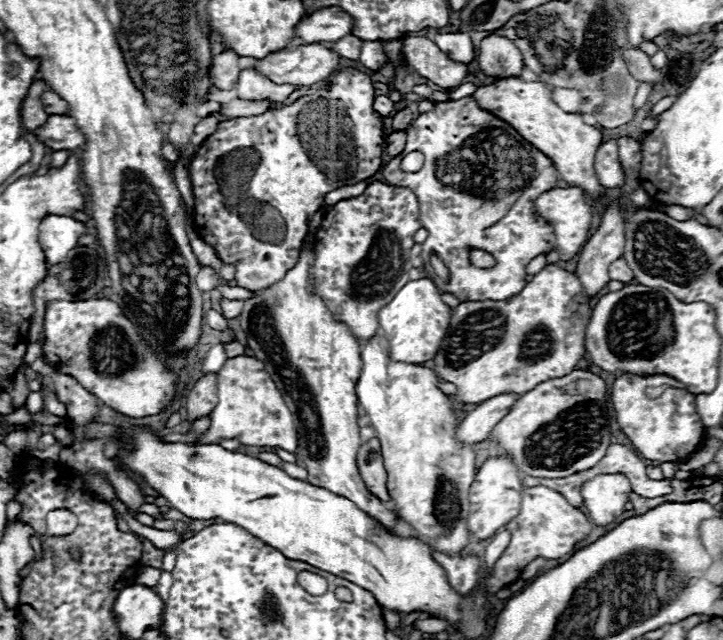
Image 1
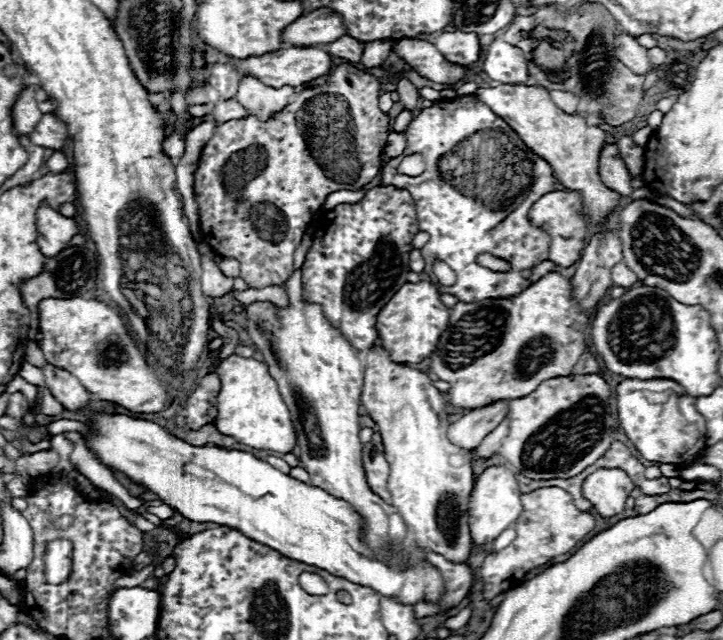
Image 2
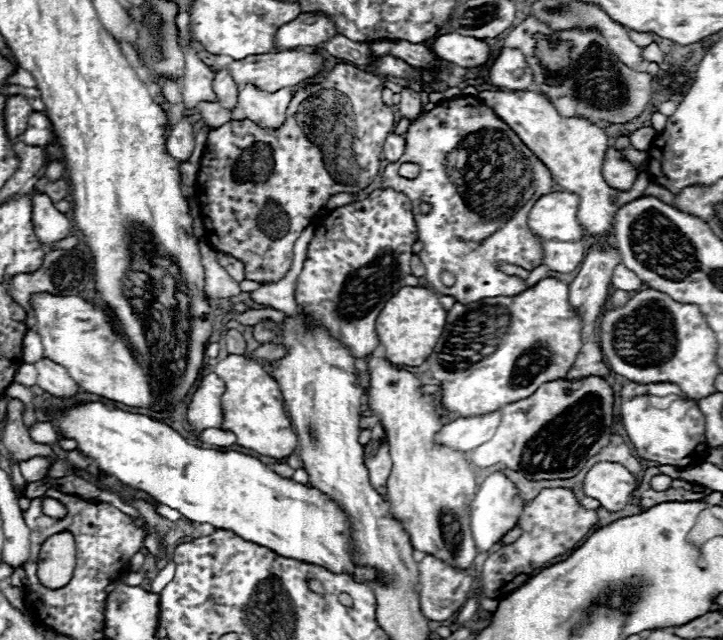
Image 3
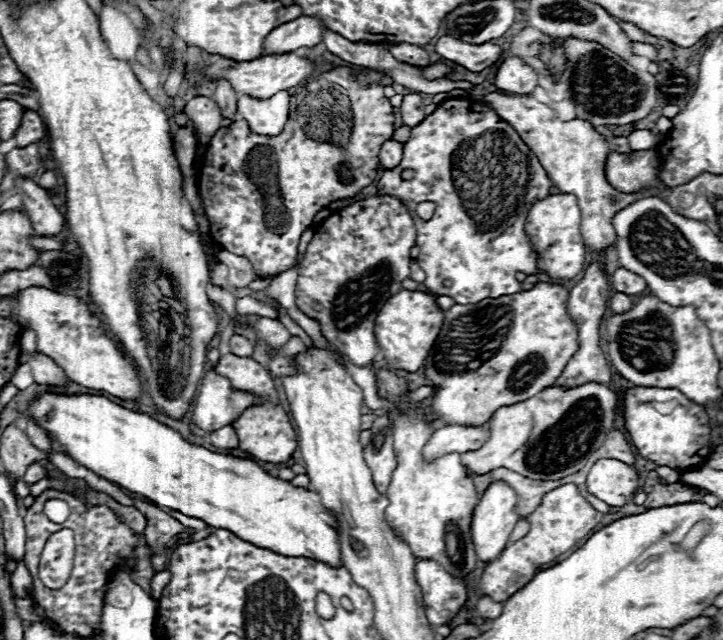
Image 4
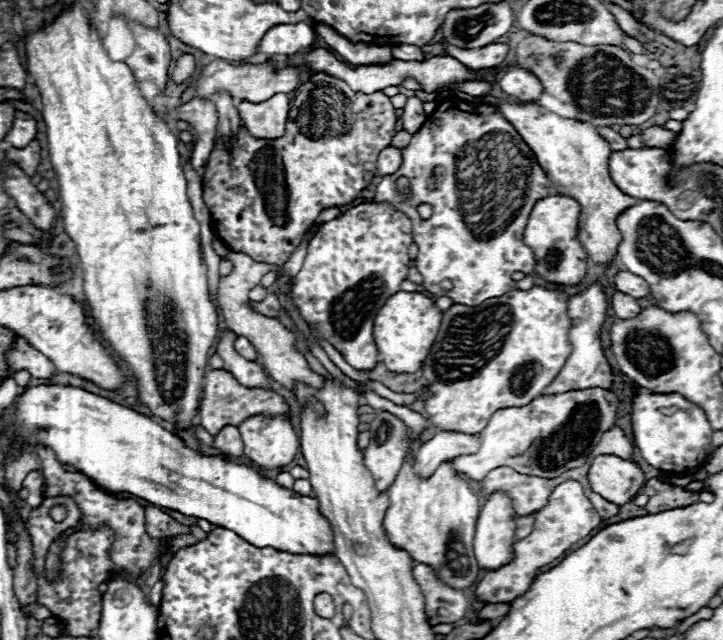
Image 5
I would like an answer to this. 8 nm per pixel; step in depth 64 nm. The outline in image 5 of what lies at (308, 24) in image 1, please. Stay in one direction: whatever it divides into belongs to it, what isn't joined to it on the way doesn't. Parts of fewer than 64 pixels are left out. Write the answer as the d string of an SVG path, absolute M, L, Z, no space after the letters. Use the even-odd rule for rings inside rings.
M306 22L274 26L264 34L258 46L258 52L266 56L272 56L272 54L292 56L294 52L312 46L314 42L316 42L316 30L314 26L308 26Z

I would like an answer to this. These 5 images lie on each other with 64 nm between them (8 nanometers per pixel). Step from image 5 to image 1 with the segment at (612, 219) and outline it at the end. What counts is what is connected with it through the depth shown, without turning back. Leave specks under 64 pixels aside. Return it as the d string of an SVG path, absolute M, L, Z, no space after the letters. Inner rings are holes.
M518 76L496 78L492 84L476 88L472 98L478 102L480 108L514 126L514 130L518 130L522 138L526 138L532 146L544 152L554 162L558 174L570 186L582 188L588 198L598 198L604 194L604 188L600 186L594 172L594 156L598 146L602 144L600 130L588 126L582 120L582 114L570 114L560 110L558 104L552 100L552 92L546 88L544 82L540 80L526 82L524 78Z

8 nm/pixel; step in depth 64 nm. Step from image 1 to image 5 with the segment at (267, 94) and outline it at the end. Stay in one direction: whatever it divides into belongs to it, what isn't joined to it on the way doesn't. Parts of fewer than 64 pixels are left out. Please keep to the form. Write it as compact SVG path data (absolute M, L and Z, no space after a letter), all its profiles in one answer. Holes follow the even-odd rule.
M274 94L266 102L246 102L238 104L238 114L244 126L256 138L280 138L286 132L290 100L286 94Z

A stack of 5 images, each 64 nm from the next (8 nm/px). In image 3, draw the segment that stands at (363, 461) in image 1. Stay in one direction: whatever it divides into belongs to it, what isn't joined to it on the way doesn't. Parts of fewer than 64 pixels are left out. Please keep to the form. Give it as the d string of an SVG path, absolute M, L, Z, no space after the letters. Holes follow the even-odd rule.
M376 424L372 428L372 440L364 446L364 464L368 468L370 484L374 486L374 490L386 496L386 480L392 470L392 460L388 454L388 442L382 424Z

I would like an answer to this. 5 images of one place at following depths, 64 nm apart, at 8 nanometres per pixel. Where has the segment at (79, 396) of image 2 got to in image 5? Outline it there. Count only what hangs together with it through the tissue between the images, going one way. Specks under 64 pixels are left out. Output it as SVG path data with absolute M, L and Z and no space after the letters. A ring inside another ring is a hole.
M16 338L14 342L14 348L10 350L10 354L6 354L8 362L10 362L10 376L14 376L16 370L22 370L26 368L34 378L54 378L56 374L56 368L54 364L44 356L40 354L38 350L34 350L24 338Z

